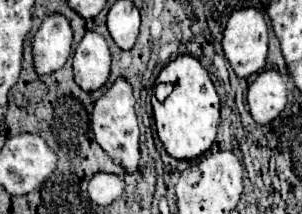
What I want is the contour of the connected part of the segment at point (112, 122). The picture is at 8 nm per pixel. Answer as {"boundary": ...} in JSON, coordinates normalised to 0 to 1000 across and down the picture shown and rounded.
{"boundary":[[[391,364],[318,477],[305,514],[305,607],[318,636],[318,664],[344,692],[344,710],[391,757],[404,785],[444,804],[464,757],[464,701],[457,701],[457,561],[444,523],[444,449],[437,402],[417,364]]]}

